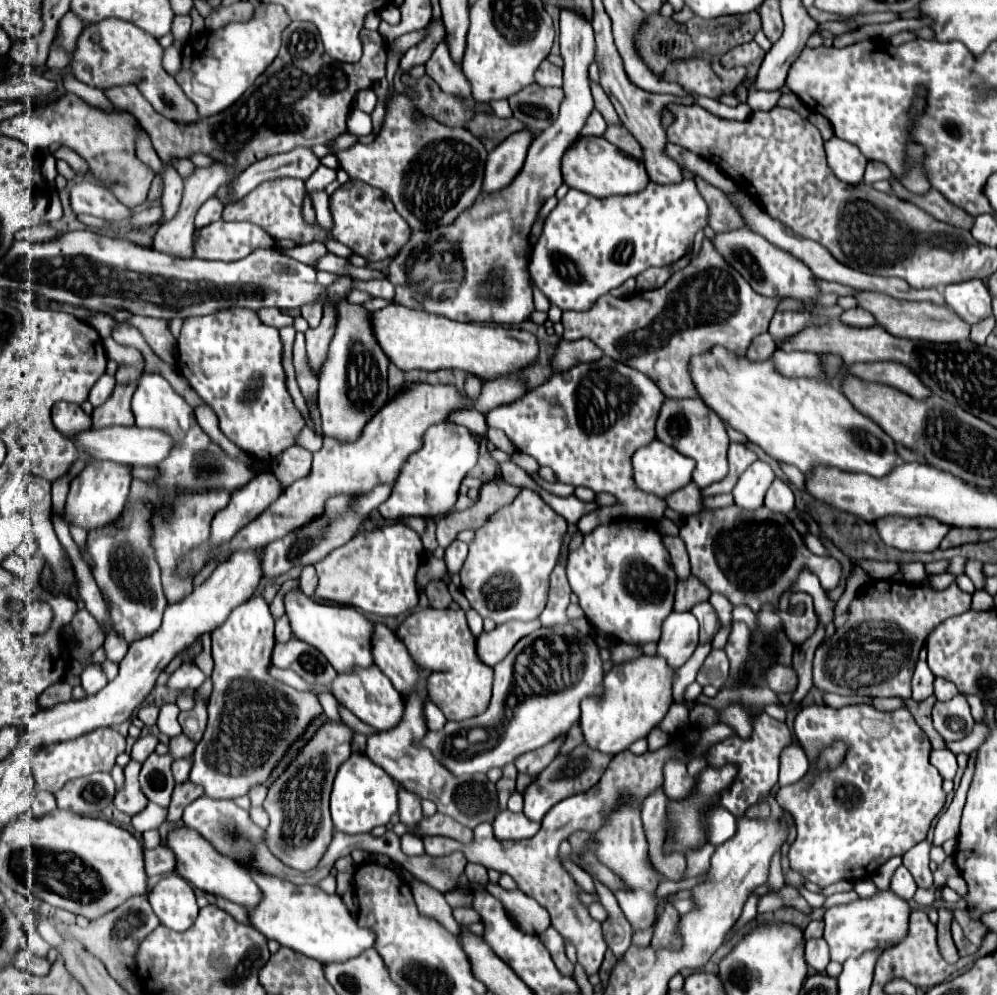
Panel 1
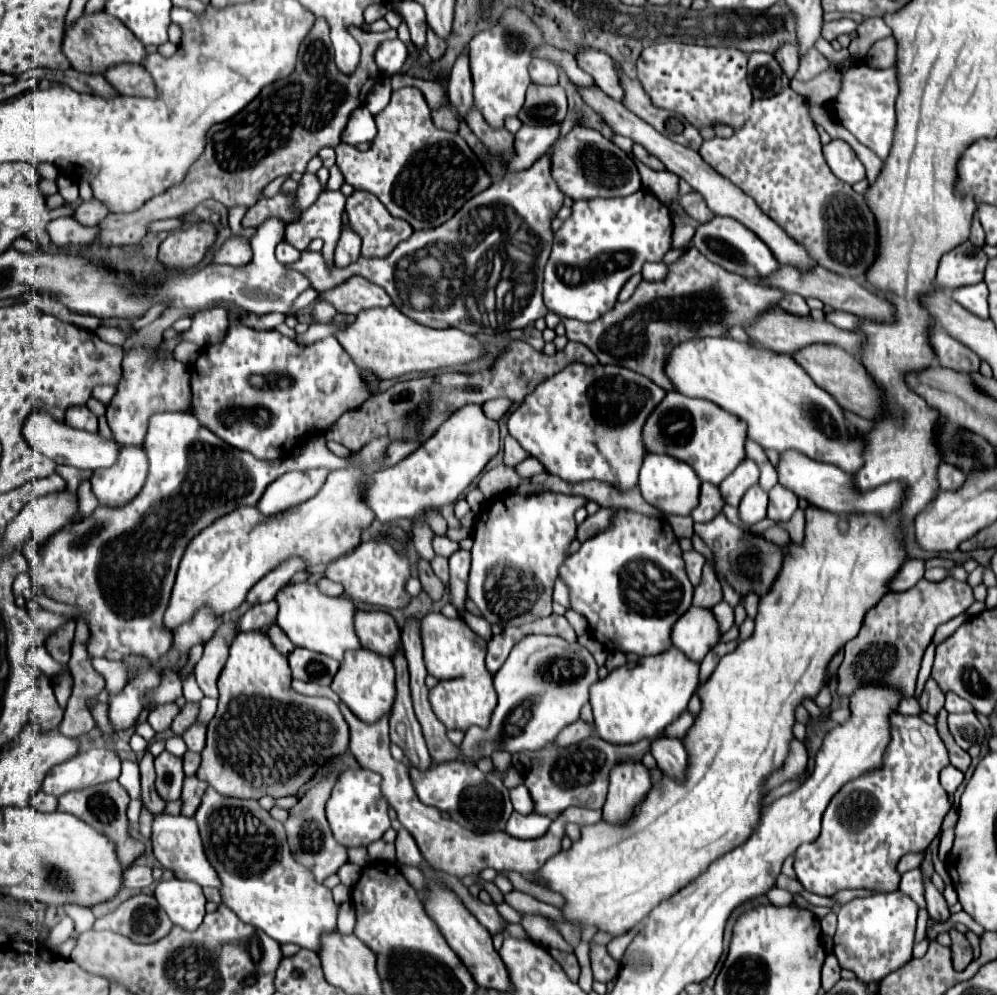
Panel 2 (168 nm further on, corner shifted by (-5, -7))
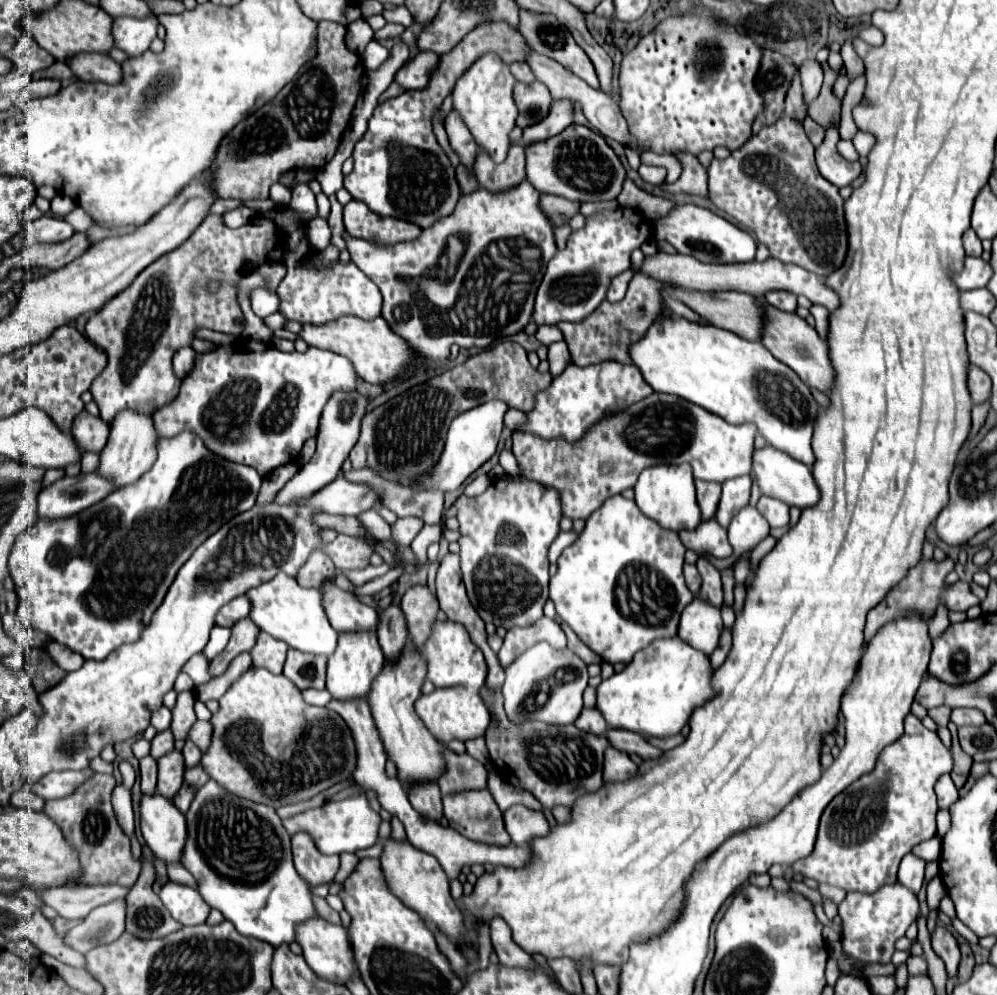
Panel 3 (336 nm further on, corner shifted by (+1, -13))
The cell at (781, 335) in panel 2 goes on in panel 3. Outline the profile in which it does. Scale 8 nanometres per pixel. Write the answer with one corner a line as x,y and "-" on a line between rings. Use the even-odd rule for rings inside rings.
673,288
671,294
687,304
693,312
697,312
701,318
705,318
709,324
715,324
717,328
731,330
737,336
743,336
745,340
759,340
761,336
761,306
751,294
725,290
725,292
697,292
697,290
685,290
685,288

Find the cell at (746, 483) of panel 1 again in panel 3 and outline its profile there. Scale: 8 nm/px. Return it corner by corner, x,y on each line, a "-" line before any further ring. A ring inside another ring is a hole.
745,506
729,524
729,544
733,546
732,556
718,561
706,554
703,557
721,571
731,567
741,554
751,552
767,536
769,536
769,522
757,512
757,508

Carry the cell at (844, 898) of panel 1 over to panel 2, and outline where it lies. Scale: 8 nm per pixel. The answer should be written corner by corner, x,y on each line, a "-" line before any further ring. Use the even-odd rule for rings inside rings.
829,913
823,919
820,919
821,930
824,935
833,937
837,928
837,920
835,920
835,914

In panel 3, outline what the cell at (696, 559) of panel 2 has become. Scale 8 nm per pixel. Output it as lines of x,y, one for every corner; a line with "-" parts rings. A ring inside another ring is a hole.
685,564
685,582
687,582
687,588
689,588
693,594
699,592
699,588
701,588
701,576
699,576
697,568
691,566
691,564

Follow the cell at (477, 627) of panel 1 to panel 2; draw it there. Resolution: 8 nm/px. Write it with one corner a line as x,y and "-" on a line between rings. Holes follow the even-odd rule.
463,612
463,616
461,616
465,622
467,622
467,626
473,630
473,632
477,632
477,634
481,634
485,640
489,640
491,638
491,626
483,620
483,618
479,618
479,616
473,616
471,612

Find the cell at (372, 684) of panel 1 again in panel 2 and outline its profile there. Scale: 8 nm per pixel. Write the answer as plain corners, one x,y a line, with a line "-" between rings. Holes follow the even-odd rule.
351,650
343,660
339,672
331,682
331,690
349,706
349,710
363,722
377,722
383,716
391,714
395,702
395,670
393,662
383,662
383,658
375,658
371,650

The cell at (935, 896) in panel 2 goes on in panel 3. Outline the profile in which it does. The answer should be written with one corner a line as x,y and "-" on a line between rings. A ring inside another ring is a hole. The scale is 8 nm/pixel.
935,928
935,932
931,934
931,942
933,942
935,954
945,962
947,976
955,978
961,954
959,954
959,946
957,946
957,940
953,938
951,930
949,928

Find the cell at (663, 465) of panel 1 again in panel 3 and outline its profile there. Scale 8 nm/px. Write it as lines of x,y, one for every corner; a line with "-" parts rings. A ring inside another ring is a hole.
679,464
679,466
651,466
645,468
635,484
635,502
639,510
655,520
661,528
667,530
695,530
701,522
701,510
697,506
695,498
695,484
693,484
693,472
689,464

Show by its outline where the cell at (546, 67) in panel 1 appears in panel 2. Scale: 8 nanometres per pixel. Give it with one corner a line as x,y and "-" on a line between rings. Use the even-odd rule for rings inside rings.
535,58
529,66
529,74
531,74
531,80
535,84
543,84
543,86
559,84
559,70
547,58

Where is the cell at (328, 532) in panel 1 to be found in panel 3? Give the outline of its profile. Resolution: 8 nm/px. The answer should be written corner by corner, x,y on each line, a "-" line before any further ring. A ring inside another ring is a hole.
239,596
237,600
231,600
229,604
225,604
217,616
215,616
215,624
217,626
225,626
231,628
235,622
239,622
241,618
247,618
251,610
251,604
247,600
247,596

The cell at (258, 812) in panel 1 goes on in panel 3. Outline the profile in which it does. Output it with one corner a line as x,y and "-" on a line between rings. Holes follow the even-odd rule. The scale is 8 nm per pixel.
361,794
361,796
341,800
337,804
327,802
321,808
305,810
297,816
283,820
283,824
285,824
285,828
291,836
297,834
297,832
307,832
313,838
319,852
323,852
323,854
343,854
343,852
355,852
355,850
373,846
377,842
377,830
379,830
379,824
381,824
381,816
369,808
365,794

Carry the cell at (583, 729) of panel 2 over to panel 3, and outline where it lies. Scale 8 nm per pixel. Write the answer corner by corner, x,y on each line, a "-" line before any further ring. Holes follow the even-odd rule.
583,708
583,712
575,720
575,726
579,730
591,732
591,734
599,734
599,736
603,736
607,732
607,722
605,722
603,714
597,712
597,708

